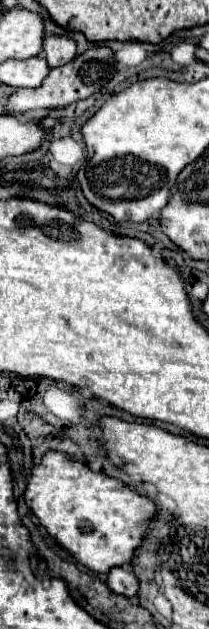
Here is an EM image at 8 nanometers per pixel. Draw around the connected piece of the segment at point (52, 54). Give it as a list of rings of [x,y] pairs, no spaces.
[[[46,36],[44,56],[50,68],[68,64],[76,56],[76,42],[66,36]]]

